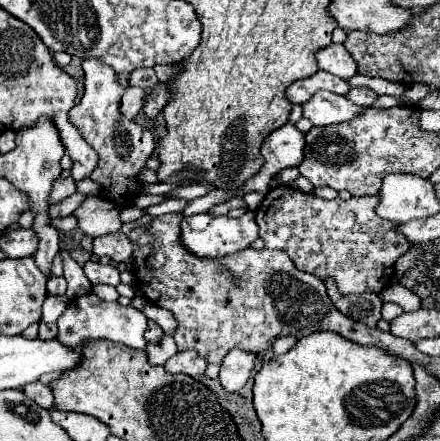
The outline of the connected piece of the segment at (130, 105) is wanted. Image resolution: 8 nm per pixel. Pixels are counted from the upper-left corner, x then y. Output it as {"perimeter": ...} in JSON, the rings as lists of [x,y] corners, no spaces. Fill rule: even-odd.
{"perimeter":[[[128,87],[122,95],[122,101],[120,101],[120,113],[128,119],[134,119],[134,117],[138,117],[144,101],[146,101],[146,93],[142,89]]]}

